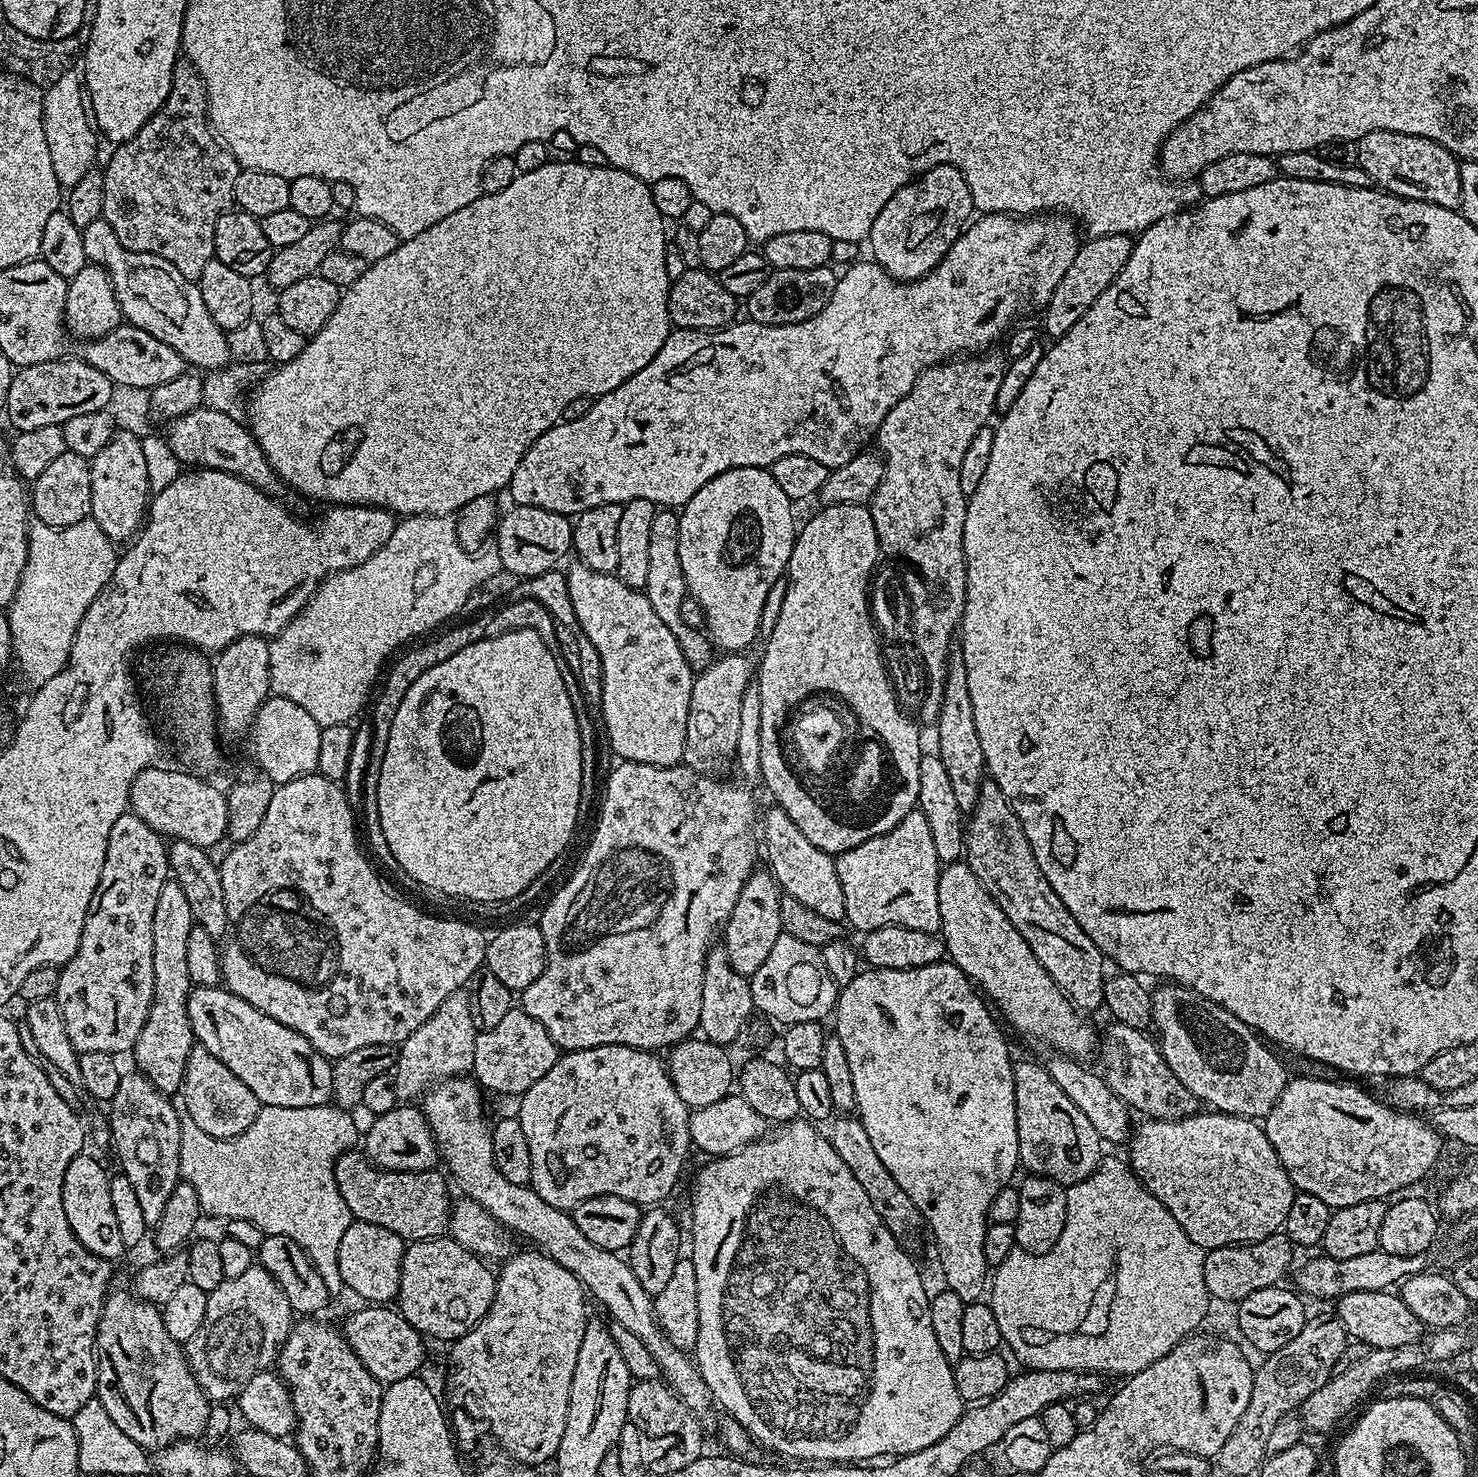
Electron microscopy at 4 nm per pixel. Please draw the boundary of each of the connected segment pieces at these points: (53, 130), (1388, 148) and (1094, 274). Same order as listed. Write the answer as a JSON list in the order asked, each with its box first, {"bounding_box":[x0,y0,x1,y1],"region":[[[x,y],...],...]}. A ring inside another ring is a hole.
[{"bounding_box":[44,70,98,190],"region":[[[70,70],[58,78],[58,82],[47,85],[44,92],[45,145],[49,147],[50,166],[61,189],[67,190],[82,182],[88,172],[93,171],[96,160],[98,129],[90,115],[86,99],[84,77],[79,71]]]},{"bounding_box":[1356,130,1462,209],"region":[[[1374,130],[1356,141],[1356,149],[1357,166],[1366,170],[1369,181],[1377,189],[1407,200],[1421,200],[1434,206],[1459,209],[1462,198],[1461,161],[1453,152],[1446,150],[1446,146],[1414,134]]]},{"bounding_box":[1042,234,1134,338],"region":[[[1110,234],[1109,236],[1094,236],[1085,239],[1080,245],[1078,254],[1074,254],[1074,262],[1066,269],[1066,274],[1062,274],[1062,282],[1050,294],[1050,302],[1044,305],[1042,315],[1044,315],[1044,328],[1052,335],[1052,338],[1064,336],[1094,306],[1094,302],[1101,294],[1112,285],[1114,278],[1126,266],[1126,262],[1132,253],[1134,240],[1132,236],[1122,234]]]}]

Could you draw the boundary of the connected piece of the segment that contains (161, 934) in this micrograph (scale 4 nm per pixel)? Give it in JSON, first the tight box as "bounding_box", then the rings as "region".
{"bounding_box":[131,878,197,1094],"region":[[[174,878],[167,880],[158,893],[158,902],[154,906],[154,998],[150,1006],[150,1014],[146,1014],[146,1026],[142,1026],[142,1034],[138,1034],[138,1042],[132,1047],[131,1055],[136,1056],[135,1067],[158,1091],[165,1094],[179,1093],[184,1087],[186,1062],[194,1047],[194,1037],[188,1013],[188,996],[194,987],[190,978],[190,970],[186,959],[186,938],[190,938],[190,930],[197,927],[194,914],[190,910],[190,898],[186,898],[182,886]]]}

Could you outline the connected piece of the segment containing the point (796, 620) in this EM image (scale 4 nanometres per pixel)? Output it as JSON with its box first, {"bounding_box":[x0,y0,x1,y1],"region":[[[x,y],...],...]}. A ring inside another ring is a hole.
{"bounding_box":[758,504,922,854],"region":[[[829,504],[819,510],[821,512],[814,513],[805,524],[803,521],[799,525],[786,573],[788,589],[780,600],[780,609],[776,612],[776,621],[772,624],[772,633],[768,636],[764,657],[758,660],[758,683],[762,700],[762,758],[758,776],[759,779],[764,779],[769,794],[776,799],[773,800],[775,807],[790,814],[794,826],[802,830],[802,834],[812,845],[818,846],[818,850],[823,852],[839,854],[854,850],[854,846],[862,846],[862,842],[878,834],[894,830],[894,826],[898,826],[898,822],[902,822],[902,818],[906,818],[906,814],[910,814],[917,807],[918,766],[922,749],[920,732],[911,720],[913,717],[900,709],[901,701],[897,693],[893,692],[891,682],[884,680],[889,669],[885,660],[876,656],[876,644],[872,644],[872,628],[868,628],[868,612],[864,612],[864,583],[873,579],[872,567],[876,564],[876,556],[881,555],[871,507],[862,504]]]}

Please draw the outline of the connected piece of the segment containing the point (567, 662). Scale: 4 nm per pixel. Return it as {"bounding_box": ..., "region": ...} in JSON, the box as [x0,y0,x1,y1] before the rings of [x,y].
{"bounding_box":[534,575,610,765],"region":[[[563,575],[555,576],[548,578],[553,578],[553,580],[545,579],[543,581],[543,583],[545,582],[544,589],[541,592],[536,592],[534,598],[538,602],[542,602],[542,606],[546,606],[546,610],[550,610],[550,614],[554,618],[558,659],[561,668],[565,672],[571,673],[572,680],[575,680],[576,694],[580,699],[580,709],[583,709],[589,723],[594,724],[592,748],[595,751],[595,759],[603,765],[607,761],[607,756],[610,756],[610,745],[608,743],[608,731],[604,728],[604,703],[602,702],[604,671],[600,665],[600,655],[598,650],[594,650],[590,638],[586,638],[586,634],[574,614],[574,606],[570,602],[570,594],[568,593],[567,579]]]}

